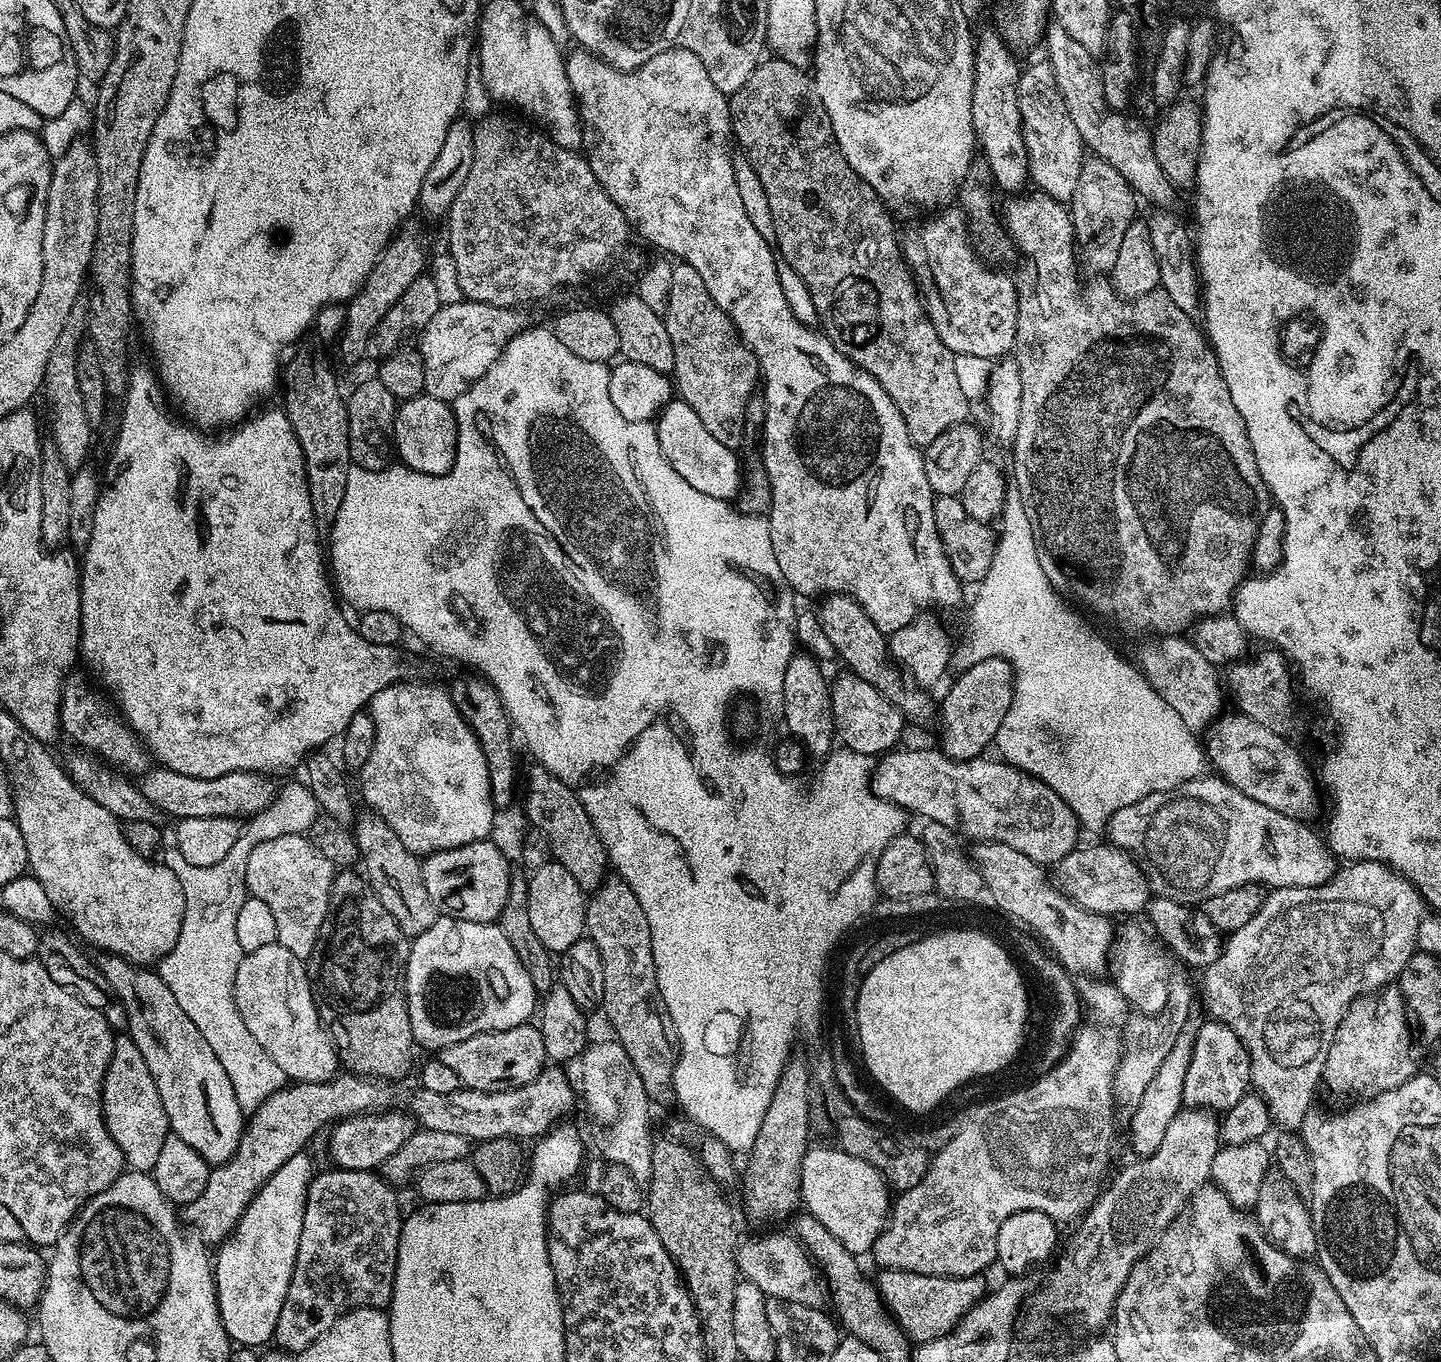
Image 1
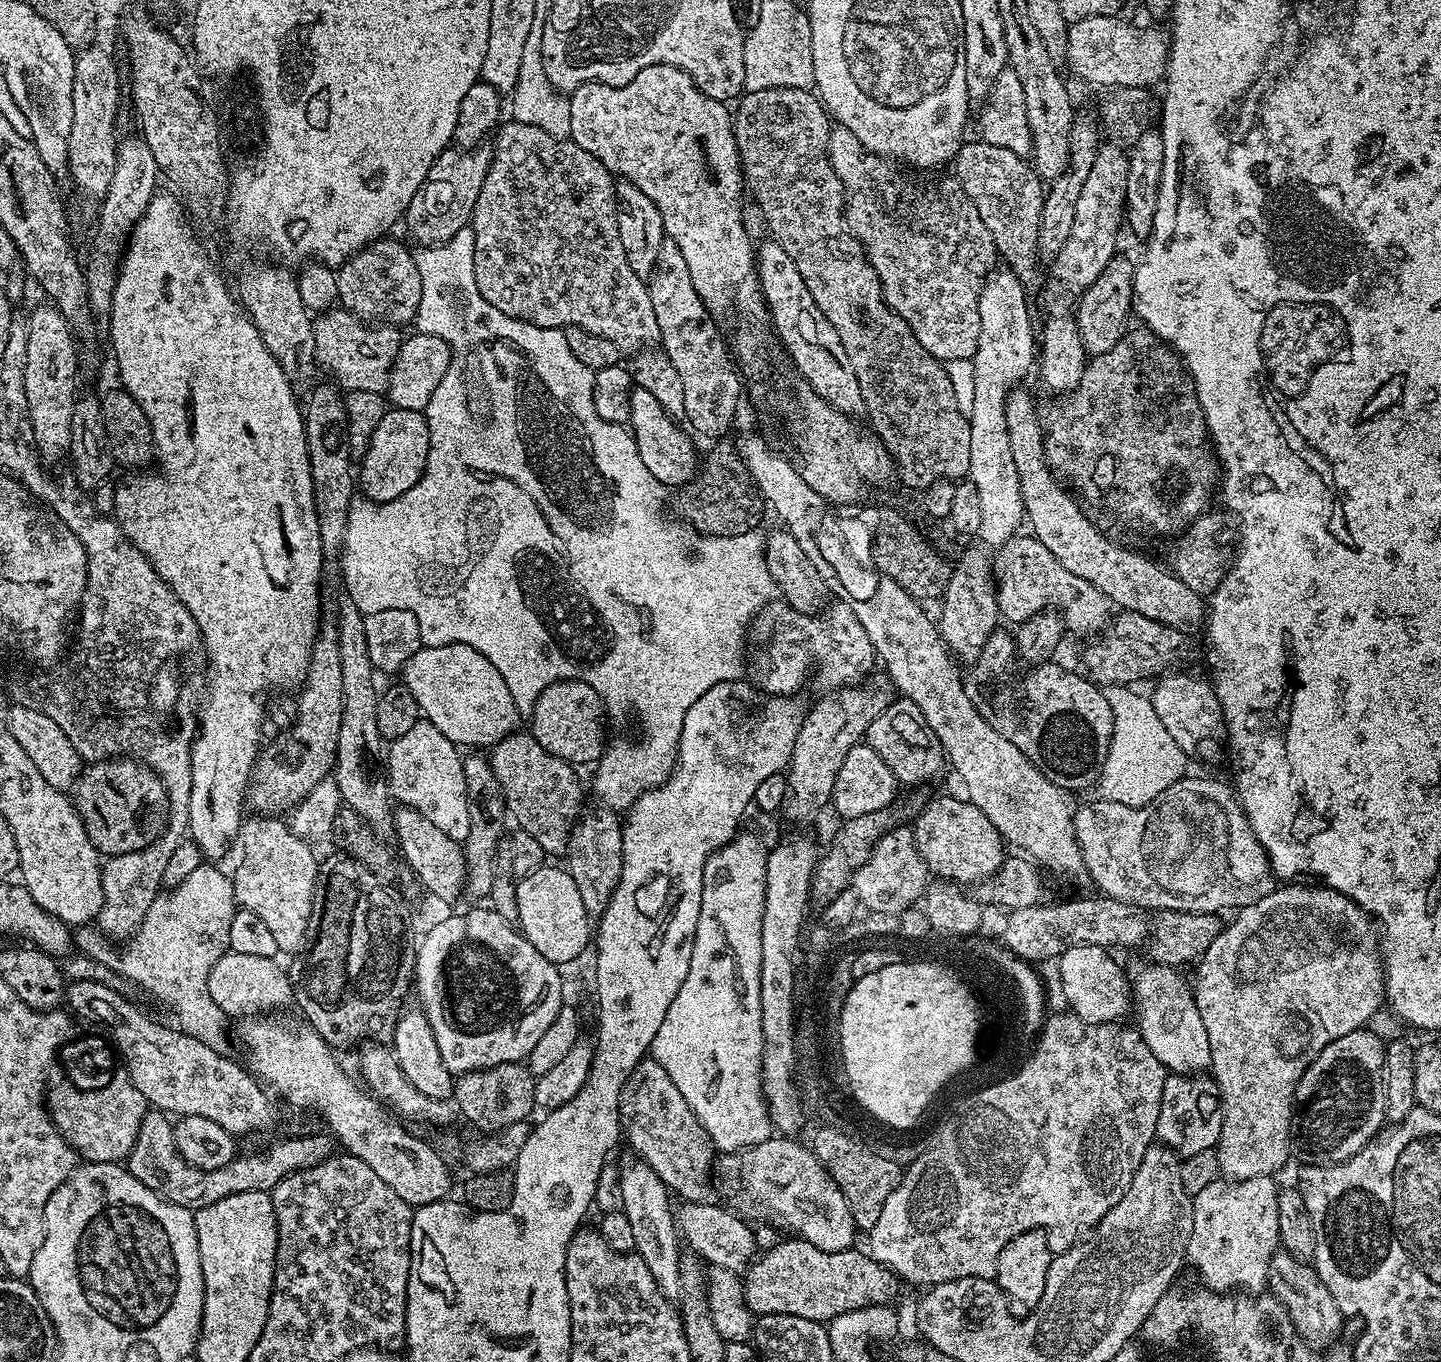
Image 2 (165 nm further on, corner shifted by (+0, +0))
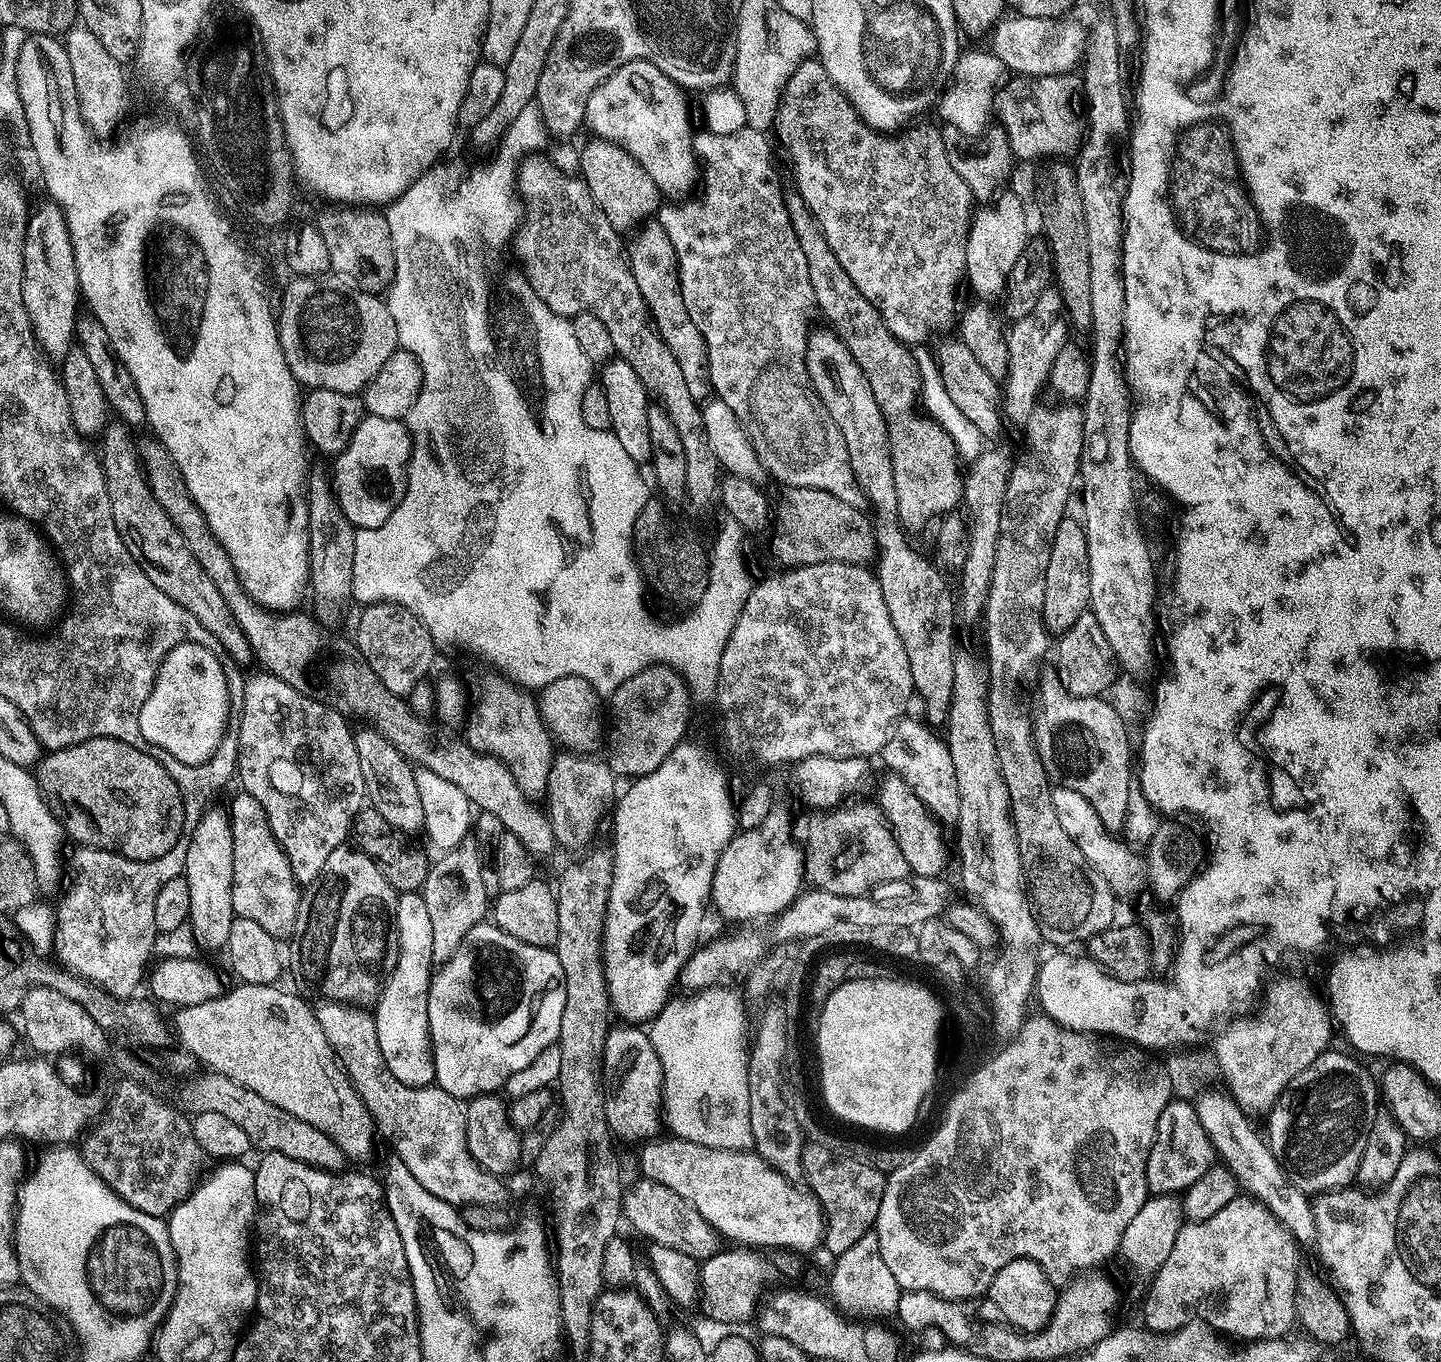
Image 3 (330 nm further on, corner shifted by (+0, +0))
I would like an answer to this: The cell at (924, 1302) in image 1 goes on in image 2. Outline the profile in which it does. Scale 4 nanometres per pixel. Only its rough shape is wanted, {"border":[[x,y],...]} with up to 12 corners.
{"border":[[805,1240],[743,1273],[756,1316],[827,1322],[887,1305],[898,1277],[871,1254]]}

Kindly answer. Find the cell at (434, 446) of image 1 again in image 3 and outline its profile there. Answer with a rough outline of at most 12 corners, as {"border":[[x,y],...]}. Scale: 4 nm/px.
{"border":[[365,415],[330,475],[358,530],[394,514],[408,485],[404,420]]}

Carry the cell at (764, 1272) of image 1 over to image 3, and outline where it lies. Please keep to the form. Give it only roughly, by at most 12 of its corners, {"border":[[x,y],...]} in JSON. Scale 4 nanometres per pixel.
{"border":[[636,1178],[623,1217],[637,1237],[697,1262],[718,1233],[674,1190]]}

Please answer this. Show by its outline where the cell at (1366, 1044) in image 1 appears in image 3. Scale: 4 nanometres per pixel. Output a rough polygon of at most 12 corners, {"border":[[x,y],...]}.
{"border":[[1355,1055],[1314,1058],[1267,1113],[1309,1194],[1355,1181],[1378,1115]]}

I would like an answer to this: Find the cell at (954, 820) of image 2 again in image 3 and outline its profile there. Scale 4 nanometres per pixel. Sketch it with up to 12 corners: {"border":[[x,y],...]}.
{"border":[[900,776],[874,800],[913,876],[939,877],[942,828]]}

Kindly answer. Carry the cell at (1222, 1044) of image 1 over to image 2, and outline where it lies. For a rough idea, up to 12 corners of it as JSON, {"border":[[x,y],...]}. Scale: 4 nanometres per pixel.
{"border":[[1168,1074],[1156,1140],[1177,1157],[1211,1152],[1224,1112],[1215,1080]]}

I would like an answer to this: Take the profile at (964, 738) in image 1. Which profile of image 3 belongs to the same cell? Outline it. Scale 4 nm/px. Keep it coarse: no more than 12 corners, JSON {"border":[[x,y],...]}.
{"border":[[1083,523],[1058,524],[1046,566],[1045,617],[1059,631],[1089,607]]}

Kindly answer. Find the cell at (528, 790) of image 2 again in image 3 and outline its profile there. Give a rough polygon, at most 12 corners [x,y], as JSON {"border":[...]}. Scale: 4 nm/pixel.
{"border":[[500,672],[470,688],[463,739],[547,793],[554,737]]}

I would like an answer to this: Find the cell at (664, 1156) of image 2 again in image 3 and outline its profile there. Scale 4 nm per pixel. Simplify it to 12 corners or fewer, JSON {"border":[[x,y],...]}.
{"border":[[609,1027],[602,1080],[619,1137],[662,1128],[664,1075],[651,1035]]}

